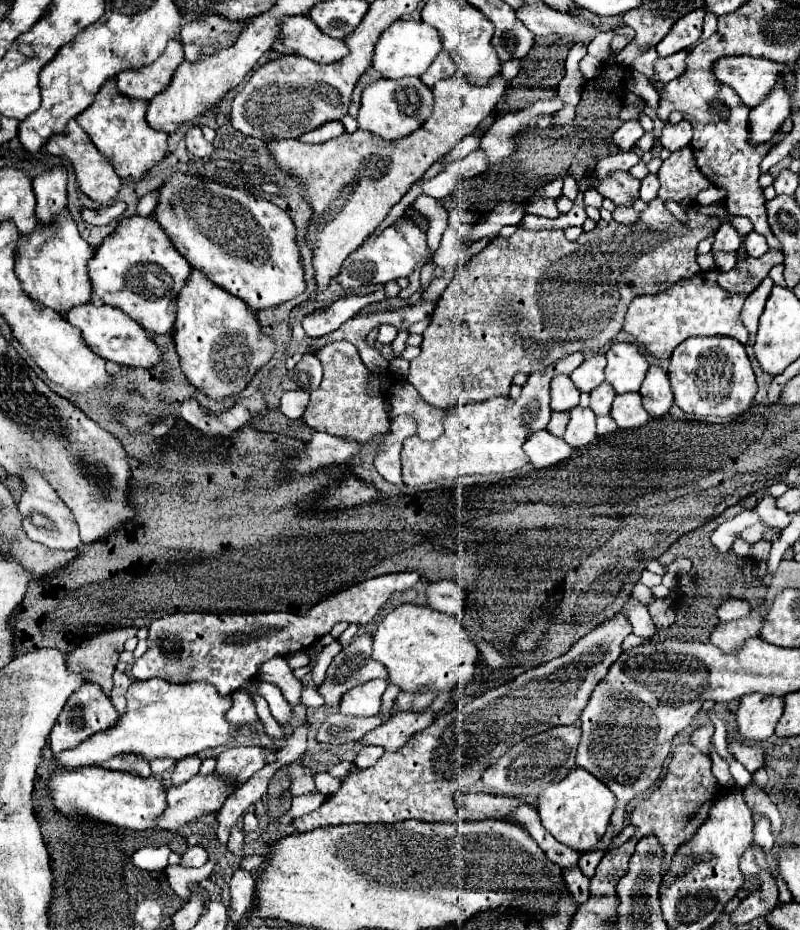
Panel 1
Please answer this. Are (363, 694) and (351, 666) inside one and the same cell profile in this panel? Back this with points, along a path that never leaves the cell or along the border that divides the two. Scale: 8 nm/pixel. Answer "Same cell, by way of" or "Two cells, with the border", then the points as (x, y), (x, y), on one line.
Two cells, with the border (338, 706), (340, 699), (350, 689), (374, 679), (387, 679)

